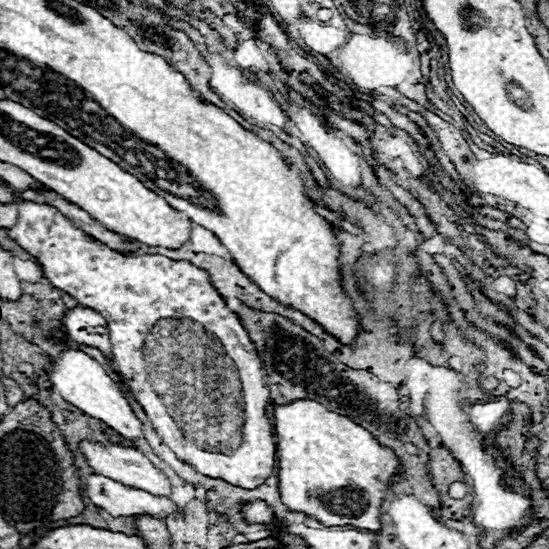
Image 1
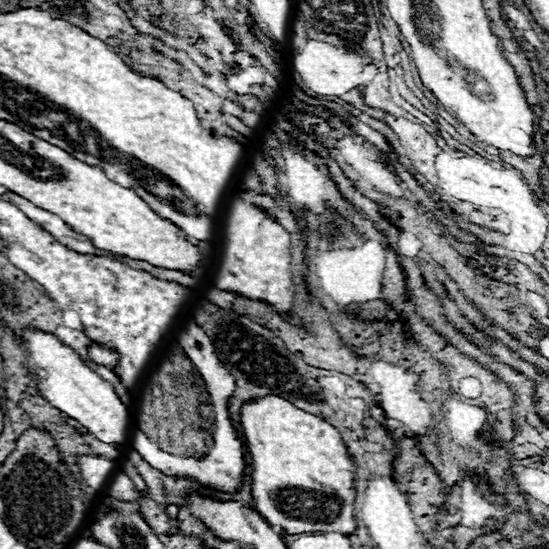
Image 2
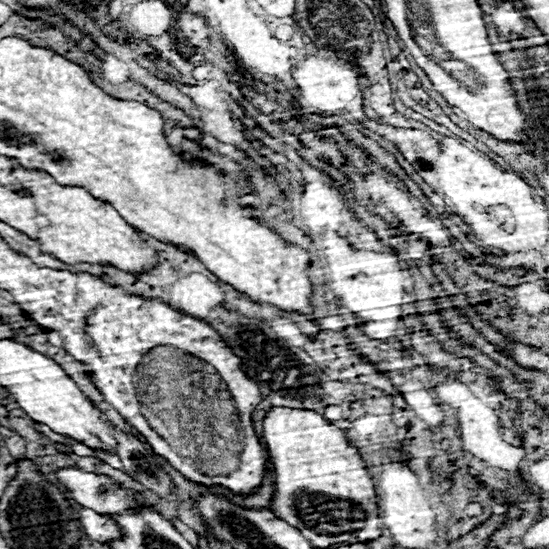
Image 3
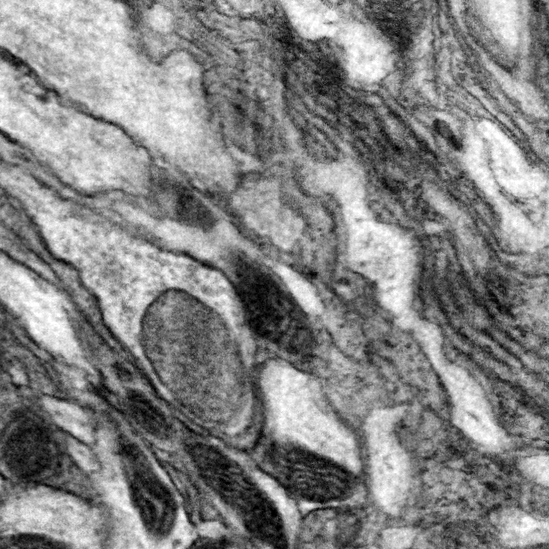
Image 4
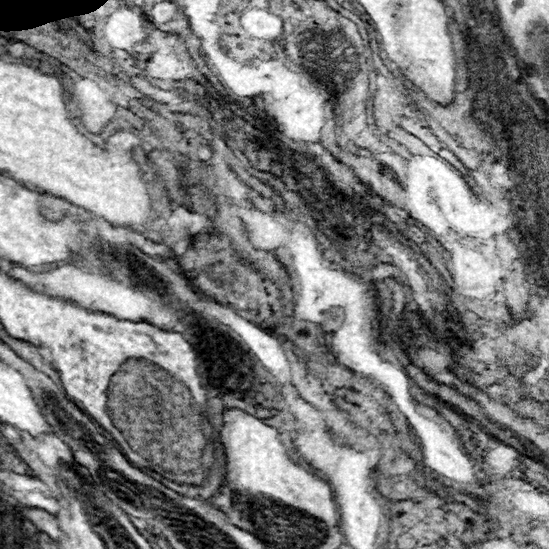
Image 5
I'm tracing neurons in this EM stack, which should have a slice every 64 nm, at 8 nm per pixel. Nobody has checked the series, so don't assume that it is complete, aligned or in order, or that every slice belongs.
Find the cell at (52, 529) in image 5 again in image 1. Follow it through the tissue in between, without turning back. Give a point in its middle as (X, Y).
(120, 501)

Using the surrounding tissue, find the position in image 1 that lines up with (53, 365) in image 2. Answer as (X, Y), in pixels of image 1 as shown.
(43, 341)

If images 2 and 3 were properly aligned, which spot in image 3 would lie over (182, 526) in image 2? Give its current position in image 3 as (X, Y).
(216, 545)

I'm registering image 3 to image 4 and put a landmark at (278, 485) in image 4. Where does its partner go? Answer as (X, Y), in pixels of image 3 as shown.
(287, 525)

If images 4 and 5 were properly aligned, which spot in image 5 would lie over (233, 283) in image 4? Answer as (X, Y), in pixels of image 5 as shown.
(193, 345)

